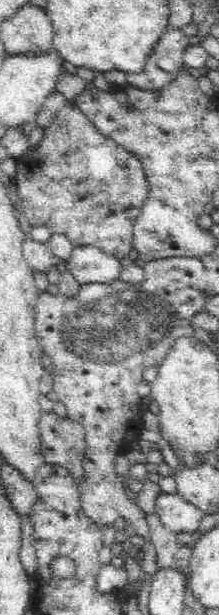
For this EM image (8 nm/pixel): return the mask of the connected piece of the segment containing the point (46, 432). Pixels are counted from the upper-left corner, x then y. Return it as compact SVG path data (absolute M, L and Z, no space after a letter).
M43 413L39 422L43 434L43 457L50 464L65 466L77 479L81 475L85 436L79 422Z

